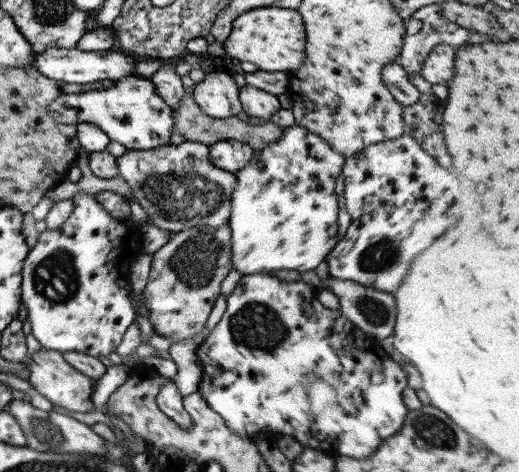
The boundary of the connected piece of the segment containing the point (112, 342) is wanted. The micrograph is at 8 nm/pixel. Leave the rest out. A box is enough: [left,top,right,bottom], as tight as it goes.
[20,192,137,357]

